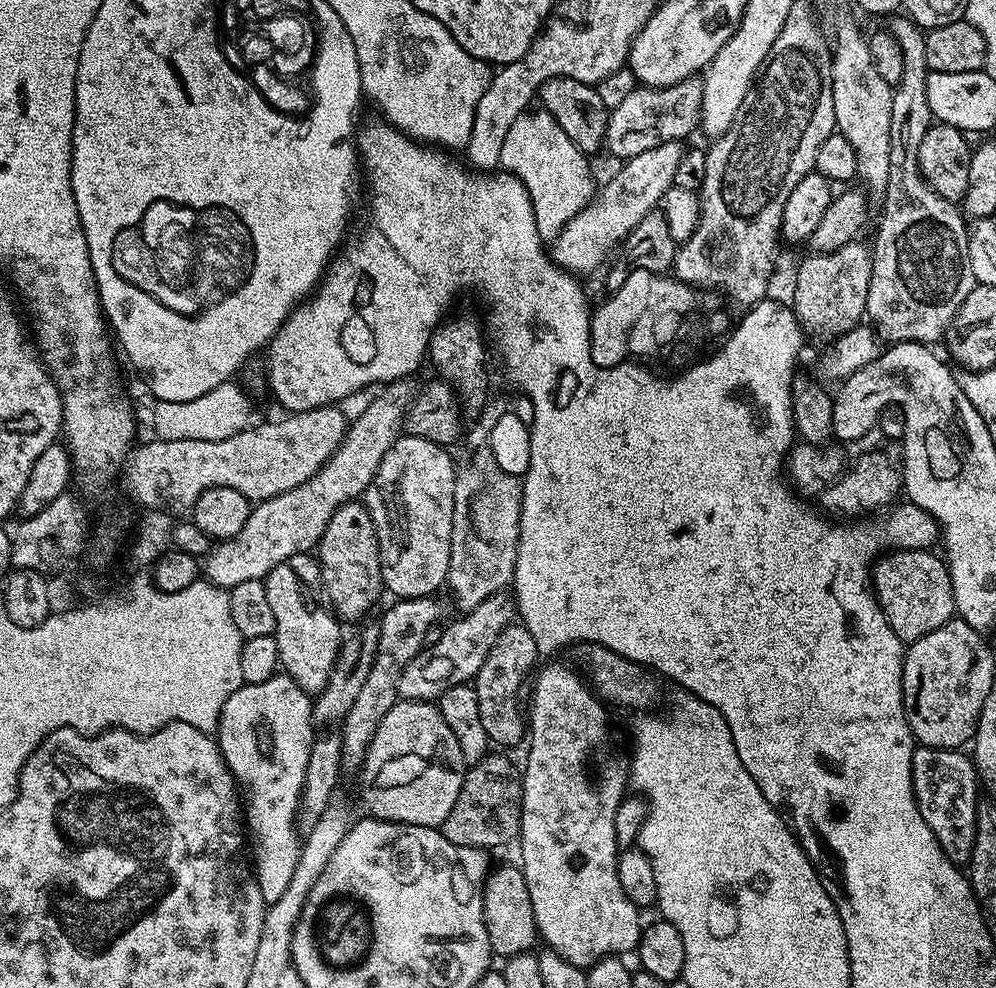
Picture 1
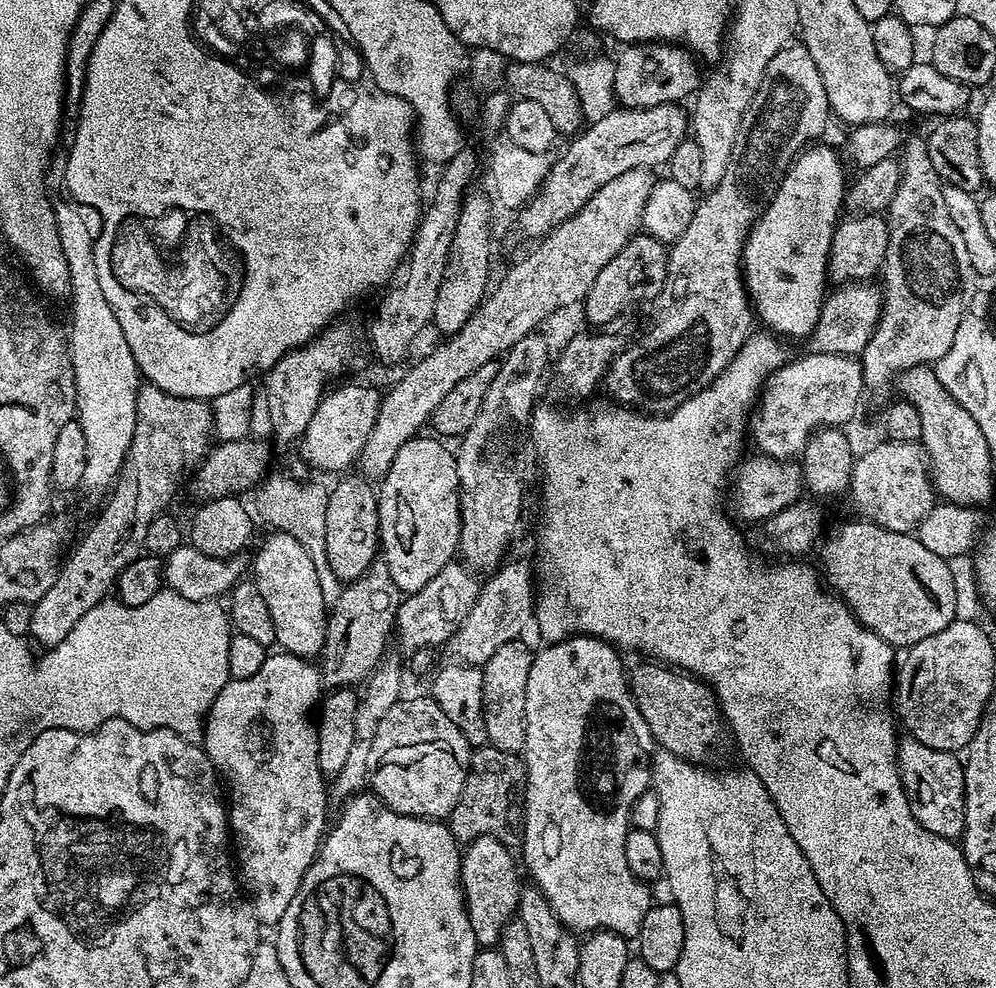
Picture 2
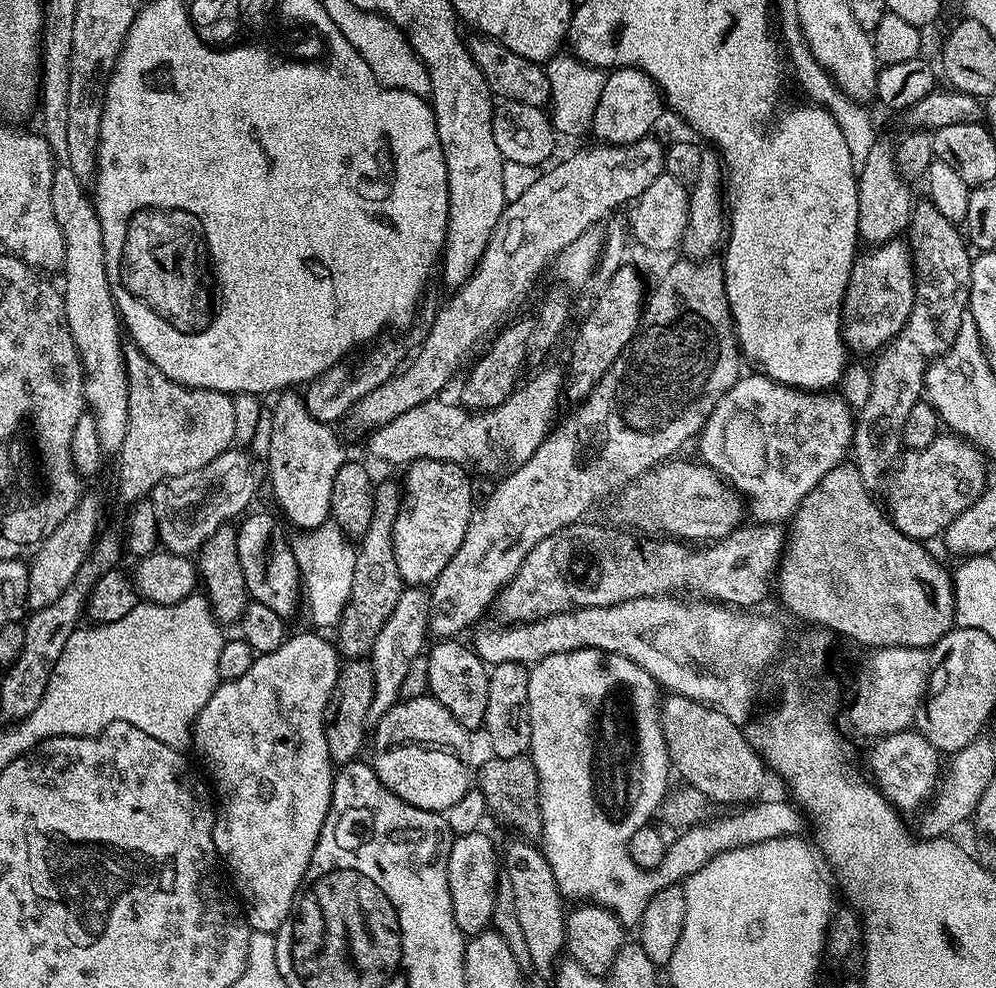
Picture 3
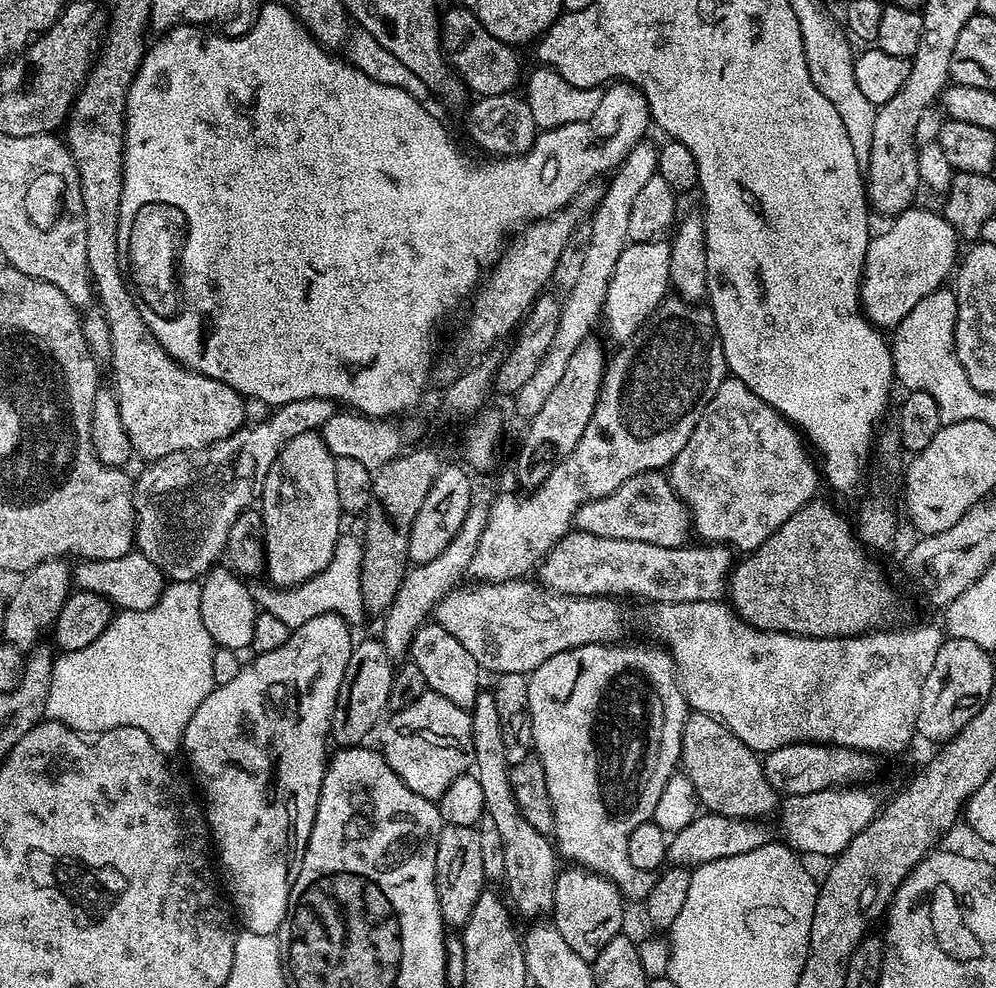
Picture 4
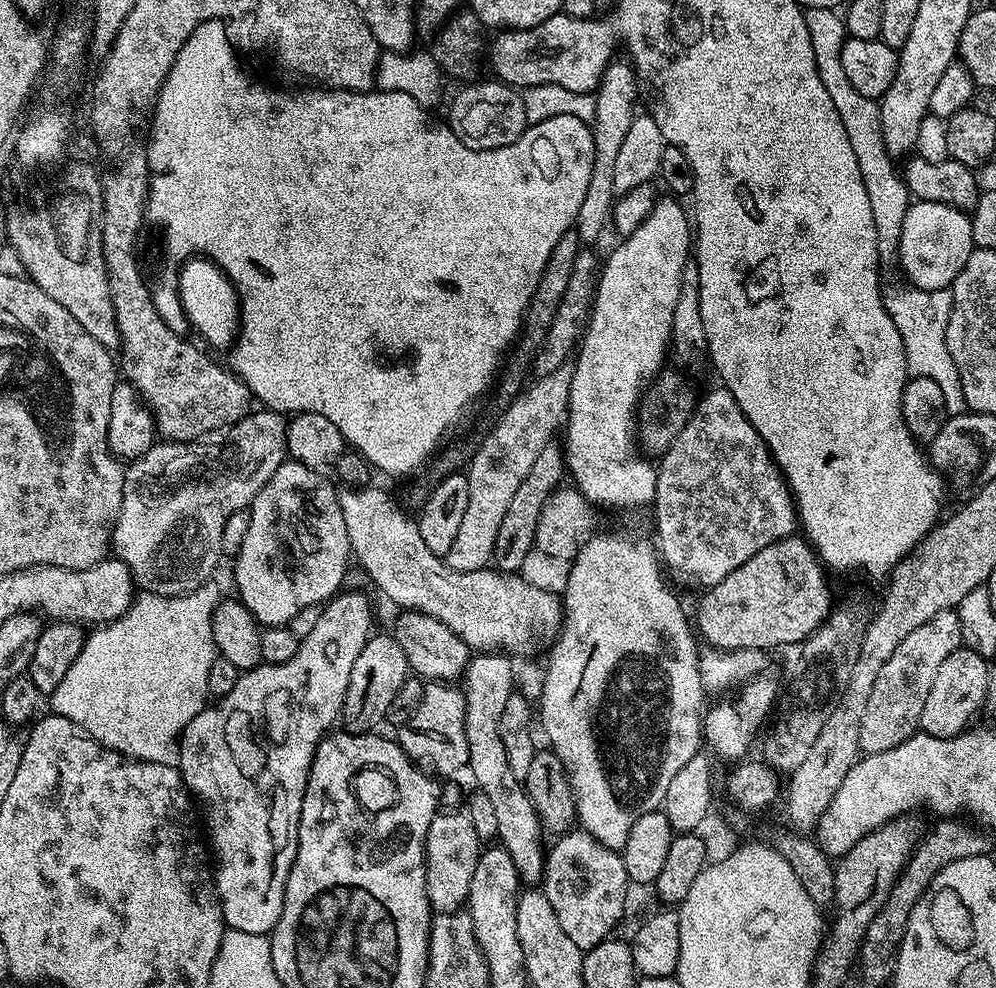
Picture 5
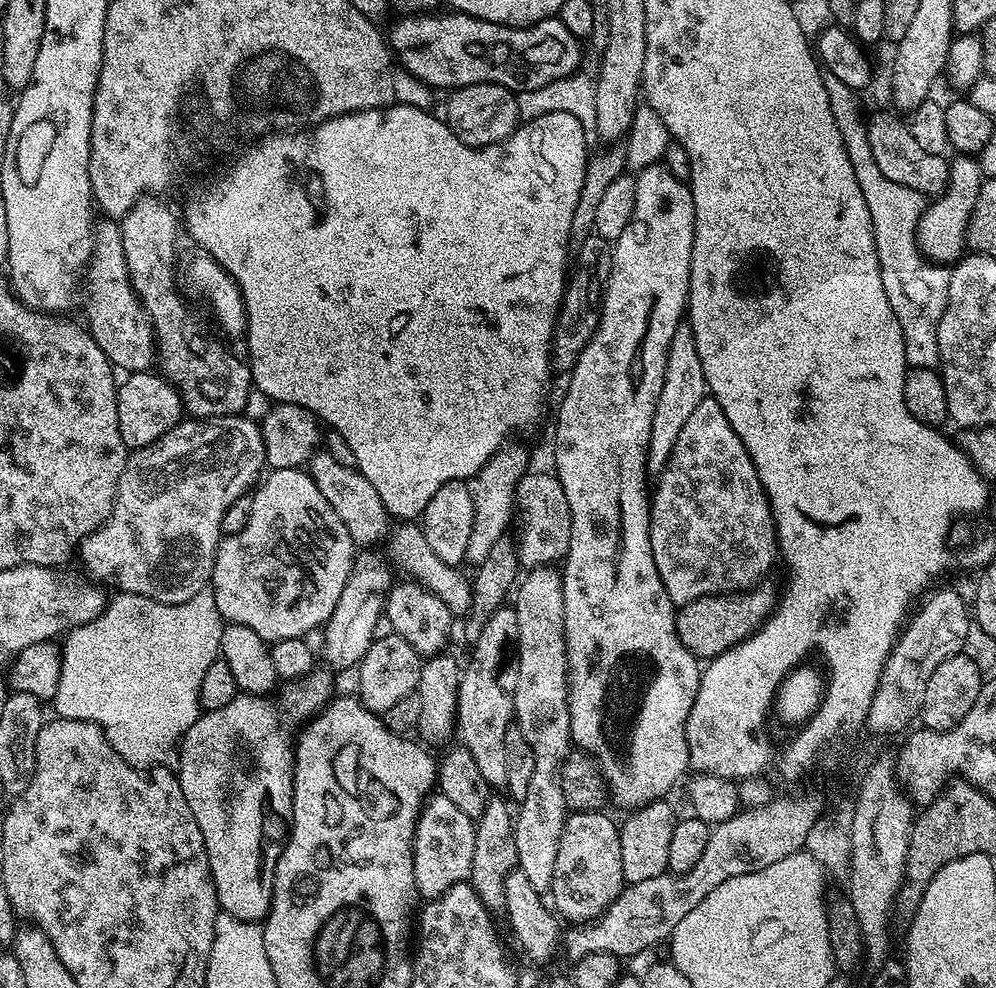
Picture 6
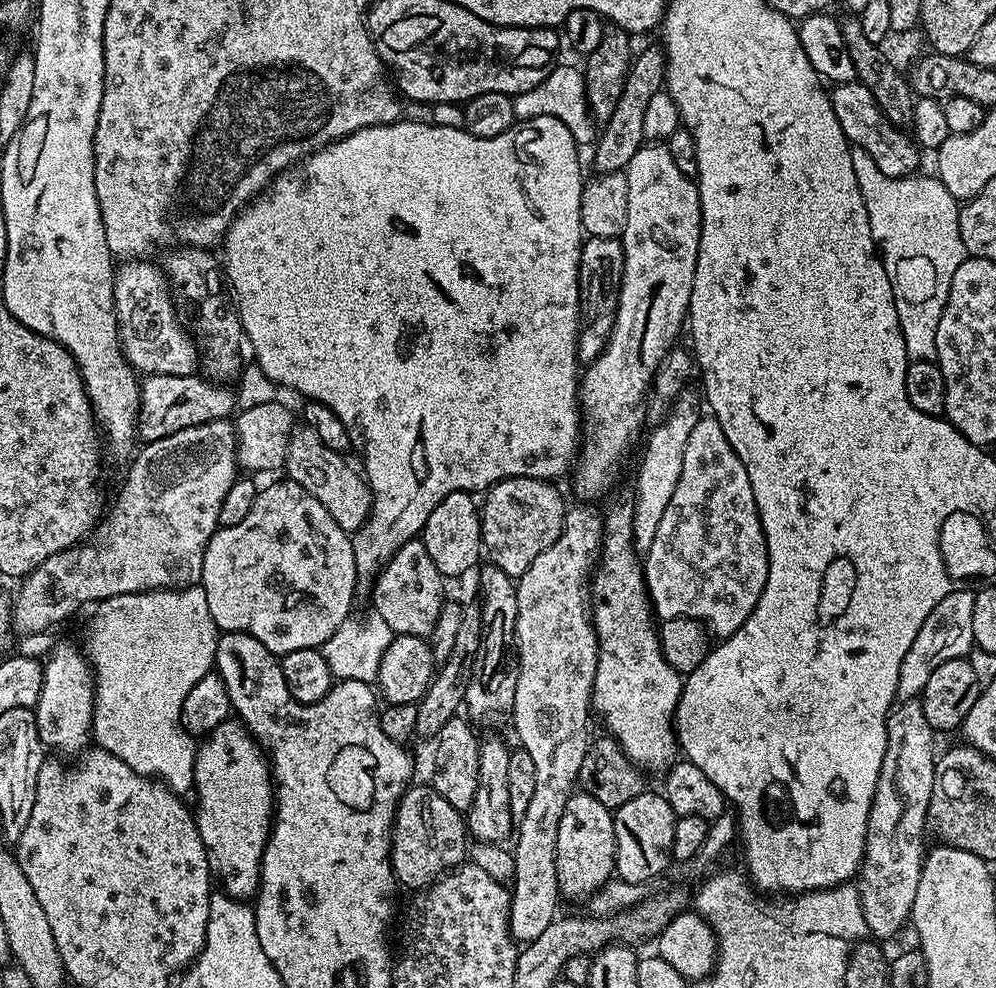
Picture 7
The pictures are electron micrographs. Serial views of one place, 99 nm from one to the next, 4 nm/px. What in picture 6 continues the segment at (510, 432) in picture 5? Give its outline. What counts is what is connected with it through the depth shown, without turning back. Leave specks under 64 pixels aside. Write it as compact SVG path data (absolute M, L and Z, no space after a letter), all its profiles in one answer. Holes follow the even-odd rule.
M516 442L505 443L504 447L495 452L482 466L482 470L471 481L472 497L474 498L474 530L470 534L467 563L475 566L486 562L494 542L509 531L516 510L516 487L529 471L528 452Z

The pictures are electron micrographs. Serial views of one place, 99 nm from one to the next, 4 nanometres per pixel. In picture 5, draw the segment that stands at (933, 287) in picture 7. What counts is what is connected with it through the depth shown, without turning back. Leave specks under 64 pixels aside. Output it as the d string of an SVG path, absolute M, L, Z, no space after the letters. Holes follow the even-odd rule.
M809 8L804 17L806 30L810 30L810 46L814 46L818 78L822 78L822 86L826 86L830 99L834 101L834 110L838 110L838 118L842 118L842 126L846 126L850 150L854 150L854 158L858 158L858 170L862 170L862 182L866 182L870 210L874 210L874 234L878 234L878 254L881 261L895 261L900 251L902 218L906 218L910 193L898 168L892 165L895 163L890 159L884 145L880 105L877 101L858 94L858 90L854 90L850 83L850 78L846 78L846 70L842 66L842 46L846 39L843 15L830 8ZM904 286L904 289L892 288L883 293L884 308L894 318L898 326L898 334L902 338L902 346L906 354L906 366L909 377L925 376L934 378L946 398L946 410L950 414L965 411L962 382L958 378L958 366L954 366L954 358L950 358L950 350L946 346L946 322L952 309L952 294L949 289L922 290Z

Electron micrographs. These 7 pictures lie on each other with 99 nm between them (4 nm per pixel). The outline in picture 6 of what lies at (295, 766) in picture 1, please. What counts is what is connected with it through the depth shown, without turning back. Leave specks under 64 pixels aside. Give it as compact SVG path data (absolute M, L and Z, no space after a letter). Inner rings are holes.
M360 550L353 555L350 578L346 578L346 586L342 586L342 598L338 598L334 614L330 614L328 623L322 629L324 635L322 660L332 668L355 669L366 654L366 650L370 650L372 641L377 635L376 623L384 615L384 604L394 583L392 577L394 572L389 561L381 553L380 556L376 550ZM319 670L283 687L275 694L238 694L234 702L219 710L201 711L194 726L180 740L180 785L206 842L216 903L220 912L239 920L260 922L268 915L274 894L274 870L290 831L294 733L334 696L331 674Z

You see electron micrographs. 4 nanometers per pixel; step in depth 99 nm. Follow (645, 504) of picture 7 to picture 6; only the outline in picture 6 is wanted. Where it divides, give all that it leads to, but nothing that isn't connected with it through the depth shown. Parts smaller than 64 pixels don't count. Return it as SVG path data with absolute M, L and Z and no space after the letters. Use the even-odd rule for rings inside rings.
M682 322L678 330L674 330L674 338L670 338L670 346L666 354L666 370L662 382L662 394L658 394L658 402L654 406L654 422L650 426L650 442L648 443L648 471L659 474L668 465L674 444L678 442L678 434L690 413L702 401L709 399L706 374L702 374L702 358L698 358L698 346L694 342L692 327L687 322Z

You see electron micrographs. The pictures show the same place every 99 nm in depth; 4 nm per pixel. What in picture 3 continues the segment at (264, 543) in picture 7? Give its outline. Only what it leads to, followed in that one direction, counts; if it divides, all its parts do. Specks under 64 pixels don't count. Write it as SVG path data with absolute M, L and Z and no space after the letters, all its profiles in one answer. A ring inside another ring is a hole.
M285 390L275 397L276 405L271 405L270 411L273 416L273 430L271 431L271 441L270 441L270 452L266 461L266 467L268 467L268 480L272 483L272 496L276 499L276 504L278 507L284 511L283 519L296 527L296 530L309 530L318 527L319 524L324 523L329 519L330 516L330 494L334 490L334 474L338 474L338 470L344 465L346 459L346 453L340 449L340 440L338 437L332 433L333 429L327 424L319 424L314 417L309 414L304 406L303 395L296 390Z

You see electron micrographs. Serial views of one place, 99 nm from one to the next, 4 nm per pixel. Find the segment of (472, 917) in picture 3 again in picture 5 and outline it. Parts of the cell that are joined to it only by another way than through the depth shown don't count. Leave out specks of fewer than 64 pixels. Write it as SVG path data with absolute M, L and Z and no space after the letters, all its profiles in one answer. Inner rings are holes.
M444 810L430 822L430 830L426 834L426 894L433 913L458 912L467 905L470 882L474 879L474 866L478 866L481 851L482 841L478 830L474 830L474 822L470 822L463 811Z

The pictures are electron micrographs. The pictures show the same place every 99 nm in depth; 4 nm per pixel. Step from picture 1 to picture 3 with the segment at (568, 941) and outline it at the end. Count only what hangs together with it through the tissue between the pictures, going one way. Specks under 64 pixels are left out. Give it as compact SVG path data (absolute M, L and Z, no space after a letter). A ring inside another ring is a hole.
M583 648L573 652L550 654L546 658L539 660L538 663L531 665L528 673L528 709L530 710L530 742L532 743L530 759L538 774L540 809L542 810L542 830L540 831L538 847L544 853L546 862L550 862L550 870L554 870L554 882L558 882L558 890L561 896L572 902L601 904L602 907L611 910L619 918L620 923L625 926L631 926L631 924L632 926L639 925L646 906L650 906L650 898L654 894L658 894L658 890L666 890L666 886L680 884L687 880L689 876L693 876L700 869L701 864L710 862L718 854L724 854L742 846L764 842L770 838L800 836L803 833L803 828L806 828L806 817L795 803L789 802L787 799L785 799L786 801L761 799L751 806L744 806L739 810L733 811L736 812L733 816L716 816L713 820L708 818L701 823L685 827L681 831L684 833L676 841L673 839L669 843L666 854L662 858L662 862L658 862L658 866L653 868L638 866L638 862L634 862L634 858L630 858L630 850L628 849L630 838L634 835L634 830L645 827L651 821L648 819L655 812L658 812L670 791L670 785L668 785L668 772L670 776L668 751L666 750L666 738L662 734L662 726L660 725L661 699L662 692L656 680L650 678L650 674L646 674L646 670L642 670L642 666L630 662L630 658L622 658L618 654L603 652L597 648Z

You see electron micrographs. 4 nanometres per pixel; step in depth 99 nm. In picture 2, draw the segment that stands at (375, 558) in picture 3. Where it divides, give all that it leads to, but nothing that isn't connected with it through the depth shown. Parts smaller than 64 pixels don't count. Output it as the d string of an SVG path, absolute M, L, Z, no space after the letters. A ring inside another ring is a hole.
M380 558L368 567L366 574L347 583L341 589L329 611L327 634L320 655L321 683L325 689L354 688L357 687L356 684L361 685L368 679L387 653L388 638L391 639L396 621L396 611L401 601L402 593L396 587L390 570L386 570L383 559Z

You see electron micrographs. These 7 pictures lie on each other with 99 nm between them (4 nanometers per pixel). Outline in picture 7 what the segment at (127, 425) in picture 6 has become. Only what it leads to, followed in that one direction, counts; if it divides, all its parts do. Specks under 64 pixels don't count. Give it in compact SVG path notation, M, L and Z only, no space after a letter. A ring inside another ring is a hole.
M145 375L140 384L140 409L136 415L136 434L144 442L166 438L186 426L198 426L202 422L231 417L236 407L236 393L231 387L217 386L203 375Z

